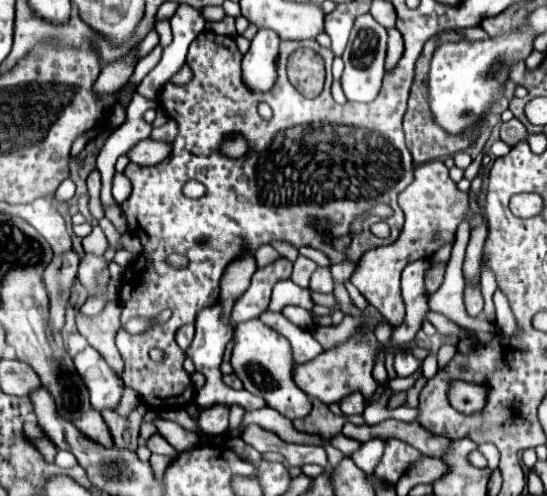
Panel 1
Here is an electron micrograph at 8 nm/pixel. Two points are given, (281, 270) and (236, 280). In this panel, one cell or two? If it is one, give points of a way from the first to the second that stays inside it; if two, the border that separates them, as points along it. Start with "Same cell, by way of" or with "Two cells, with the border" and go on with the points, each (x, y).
Two cells, with the border (229, 322), (236, 301), (240, 300), (240, 297), (247, 291), (253, 274), (258, 270)

